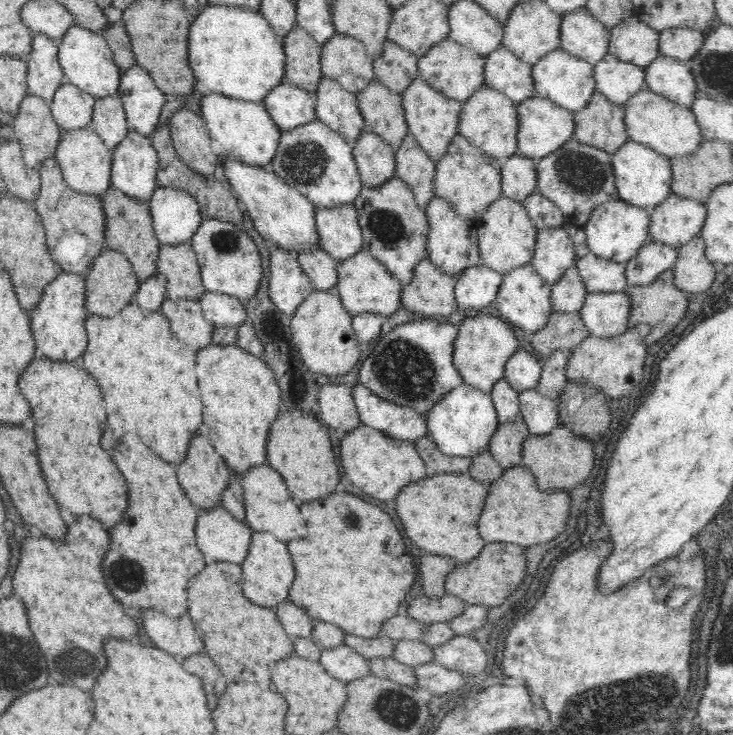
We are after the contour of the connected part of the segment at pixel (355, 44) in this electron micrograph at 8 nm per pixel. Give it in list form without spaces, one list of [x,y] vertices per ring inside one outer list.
[[[337,32],[320,50],[323,76],[335,79],[351,93],[360,92],[375,80],[373,59],[367,54],[365,44]]]

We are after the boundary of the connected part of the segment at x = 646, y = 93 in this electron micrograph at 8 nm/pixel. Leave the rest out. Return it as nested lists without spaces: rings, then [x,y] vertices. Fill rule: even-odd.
[[[648,88],[636,92],[623,105],[623,118],[629,140],[643,144],[669,158],[686,156],[694,152],[704,139],[694,113],[688,107],[656,94]]]

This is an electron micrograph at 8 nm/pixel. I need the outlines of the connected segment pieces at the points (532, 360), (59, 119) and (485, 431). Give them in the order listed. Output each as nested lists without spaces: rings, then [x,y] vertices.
[[[519,348],[506,360],[503,370],[504,380],[514,387],[514,390],[524,392],[535,390],[542,373],[540,360],[528,353],[524,348]]]
[[[63,82],[49,104],[52,118],[61,130],[91,126],[93,106],[97,98],[80,90],[75,84]]]
[[[464,382],[452,388],[446,396],[442,396],[442,400],[432,404],[430,412],[426,412],[425,417],[427,434],[434,439],[438,449],[453,457],[472,458],[488,451],[490,438],[494,436],[500,423],[490,394]]]

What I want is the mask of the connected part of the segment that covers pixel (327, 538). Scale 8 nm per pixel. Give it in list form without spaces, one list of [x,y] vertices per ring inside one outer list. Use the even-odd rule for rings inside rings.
[[[334,491],[326,498],[306,504],[299,502],[301,516],[304,516],[303,519],[308,524],[308,536],[287,542],[295,570],[289,600],[305,609],[312,619],[339,626],[350,635],[370,638],[382,634],[384,622],[396,616],[400,602],[416,582],[418,568],[404,544],[404,538],[398,532],[400,525],[377,505],[364,502],[356,496],[348,496],[350,491],[345,492],[346,494],[342,494]],[[348,512],[356,514],[356,526],[348,528]]]

